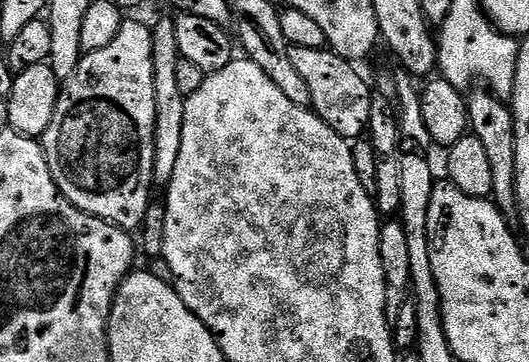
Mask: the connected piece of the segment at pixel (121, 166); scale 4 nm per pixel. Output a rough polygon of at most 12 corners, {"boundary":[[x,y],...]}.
{"boundary":[[154,32],[83,53],[41,136],[73,206],[127,232],[154,186]]}

